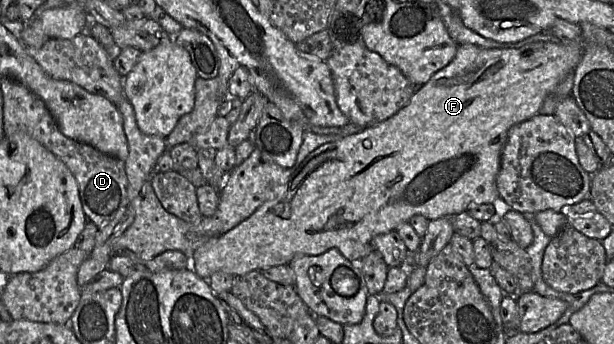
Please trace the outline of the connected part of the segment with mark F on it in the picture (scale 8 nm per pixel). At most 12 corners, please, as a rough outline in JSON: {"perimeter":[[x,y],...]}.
{"perimeter":[[458,45],[190,255],[205,280],[500,198],[582,45]]}

